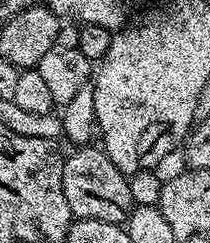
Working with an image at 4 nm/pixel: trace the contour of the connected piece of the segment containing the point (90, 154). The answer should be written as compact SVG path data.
M97 145L80 146L69 152L71 154L65 155L62 164L62 183L64 200L68 200L71 215L75 219L104 220L122 226L135 207L129 177L116 168L105 149Z

